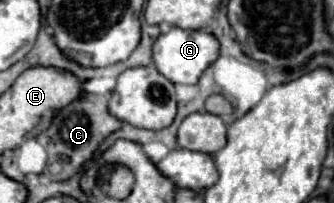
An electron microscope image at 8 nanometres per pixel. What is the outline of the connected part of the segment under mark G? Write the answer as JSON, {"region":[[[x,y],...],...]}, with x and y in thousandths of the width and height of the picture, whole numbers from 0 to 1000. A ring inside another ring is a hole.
{"region":[[[512,138],[500,167],[482,167],[458,227],[458,305],[470,345],[524,414],[590,414],[602,365],[656,286],[656,207],[632,158],[614,148],[554,148],[554,138]]]}

